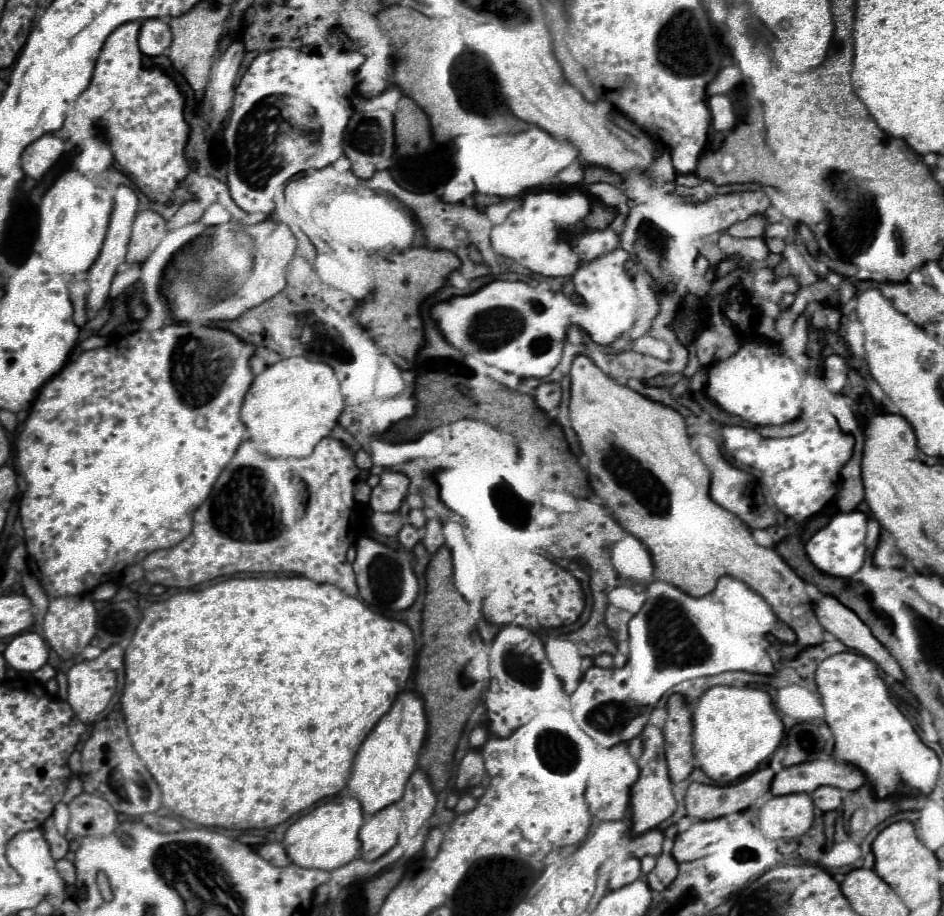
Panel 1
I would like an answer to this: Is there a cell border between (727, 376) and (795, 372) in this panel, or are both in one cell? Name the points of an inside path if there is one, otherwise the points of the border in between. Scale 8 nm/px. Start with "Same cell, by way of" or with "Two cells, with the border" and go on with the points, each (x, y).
Same cell, by way of (742, 383), (768, 376)

